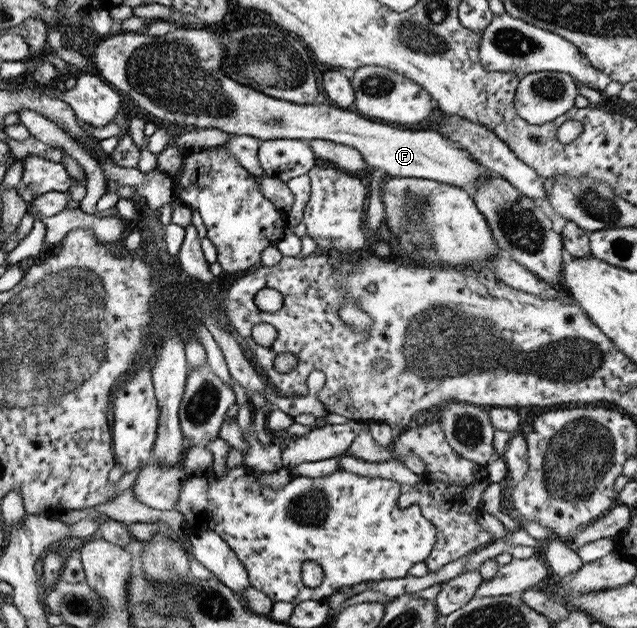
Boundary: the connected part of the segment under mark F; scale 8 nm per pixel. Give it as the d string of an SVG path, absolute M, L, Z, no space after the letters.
M171 26L171 29L168 30L166 34L160 35L160 37L149 37L148 35L144 35L139 32L122 32L121 34L116 34L113 36L107 35L106 37L99 37L94 44L91 44L92 47L87 50L86 54L92 62L94 72L97 73L100 78L104 79L104 81L110 84L122 95L128 95L128 97L130 97L130 99L132 99L132 101L134 101L134 103L136 103L136 105L138 105L140 109L143 109L147 114L150 116L152 115L152 117L162 119L162 121L166 121L166 123L174 123L177 126L180 125L191 129L220 129L220 131L224 131L224 133L228 133L228 135L247 135L262 141L266 141L268 139L301 139L305 141L309 141L310 139L321 139L332 141L334 143L346 145L358 150L358 152L360 152L360 156L362 156L362 160L366 162L367 168L384 171L385 178L413 177L430 179L439 181L439 183L458 187L459 189L464 189L464 185L466 185L466 189L468 189L468 191L470 191L470 189L475 189L481 183L480 179L482 179L482 181L484 181L484 179L488 179L488 175L490 173L483 166L476 163L476 160L470 158L470 154L468 154L466 150L460 148L460 146L456 146L456 144L454 144L452 140L446 138L446 136L442 136L438 130L401 129L392 124L382 123L381 121L372 121L368 119L368 117L360 116L357 112L351 112L345 108L338 108L337 106L330 106L324 103L317 105L298 105L296 103L288 103L288 101L282 101L280 99L274 99L274 97L270 97L269 95L264 95L264 93L260 93L255 89L242 85L240 82L232 80L232 78L228 79L228 76L226 76L226 74L222 72L222 68L220 68L220 65L222 65L222 60L224 60L224 57L226 56L226 51L225 49L222 49L222 45L223 43L221 43L220 35L218 35L218 33L212 33L212 31L202 31L202 28L189 29L186 27Z

